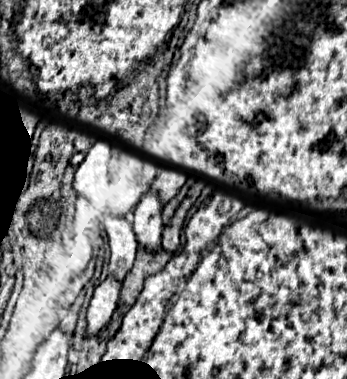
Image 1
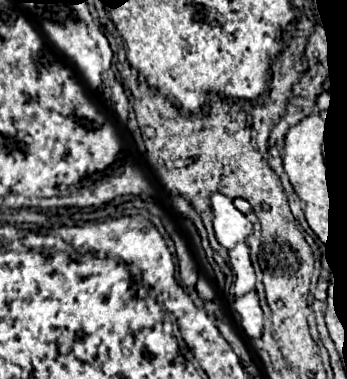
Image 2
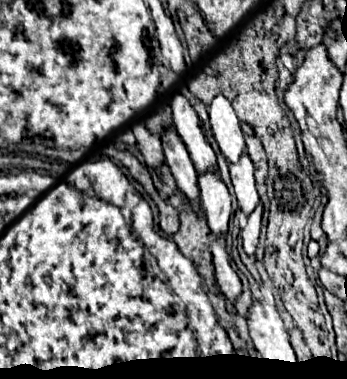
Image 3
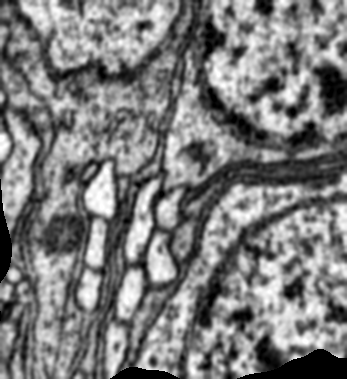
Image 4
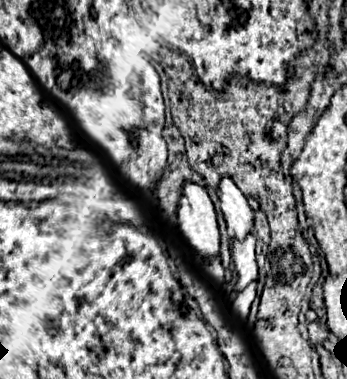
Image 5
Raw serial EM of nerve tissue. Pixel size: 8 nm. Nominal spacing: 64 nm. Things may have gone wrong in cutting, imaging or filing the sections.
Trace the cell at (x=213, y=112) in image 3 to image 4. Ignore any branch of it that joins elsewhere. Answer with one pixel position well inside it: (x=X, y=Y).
(x=101, y=197)

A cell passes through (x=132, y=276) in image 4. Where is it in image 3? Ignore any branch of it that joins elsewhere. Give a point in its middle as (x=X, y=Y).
(x=214, y=195)

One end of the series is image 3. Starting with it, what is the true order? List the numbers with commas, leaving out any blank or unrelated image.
3, 5, 1, 2, 4

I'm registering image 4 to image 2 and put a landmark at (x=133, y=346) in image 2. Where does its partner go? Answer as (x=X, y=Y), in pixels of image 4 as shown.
(x=247, y=307)

